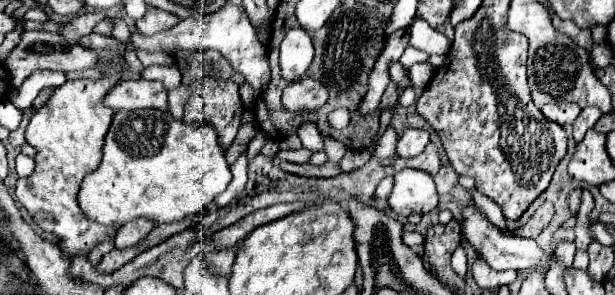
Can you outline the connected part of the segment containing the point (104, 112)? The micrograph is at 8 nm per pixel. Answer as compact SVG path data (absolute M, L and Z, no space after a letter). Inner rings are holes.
M122 56L114 58L114 66L112 68L104 68L102 70L102 78L100 80L68 80L64 86L54 88L54 94L48 98L48 102L34 112L34 116L30 118L30 124L26 128L26 142L30 146L34 146L38 150L36 154L36 170L28 176L28 178L20 178L16 184L16 198L22 202L22 206L30 212L30 216L34 218L34 222L48 234L54 234L60 242L58 246L62 248L62 252L66 256L88 256L88 252L106 240L114 240L116 236L116 228L108 228L108 226L100 226L94 220L88 220L80 208L78 208L78 200L76 194L80 190L80 184L84 180L84 176L88 172L94 172L100 164L102 158L102 144L104 144L104 136L108 132L108 124L112 122L114 112L110 108L104 108L102 100L104 100L104 92L108 92L108 88L112 88L114 84L120 82L120 64L122 64Z

